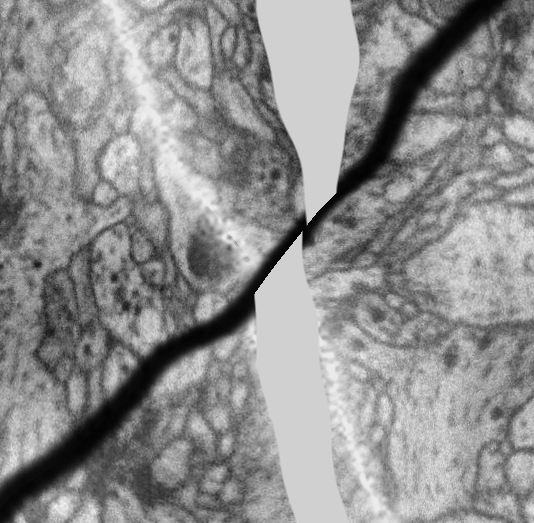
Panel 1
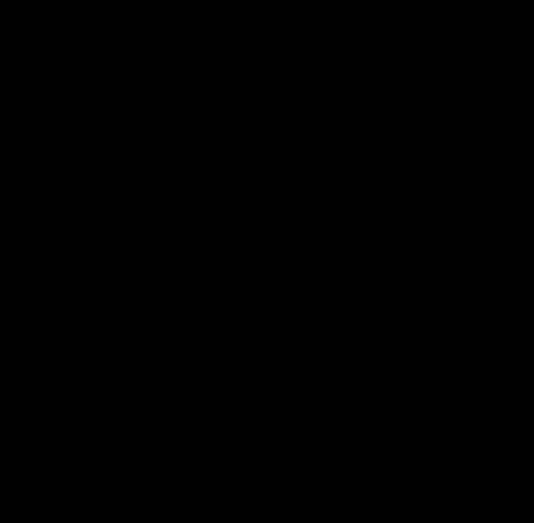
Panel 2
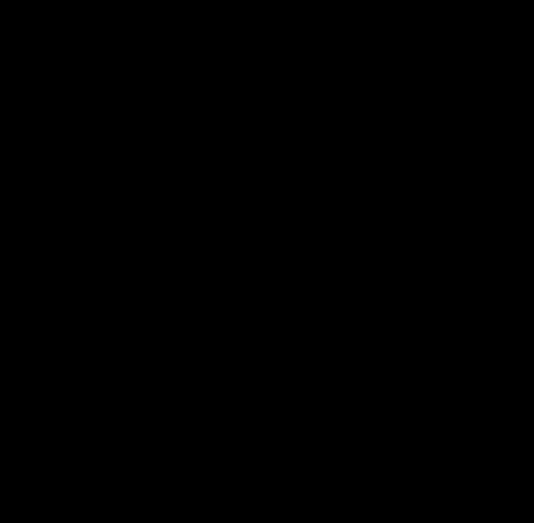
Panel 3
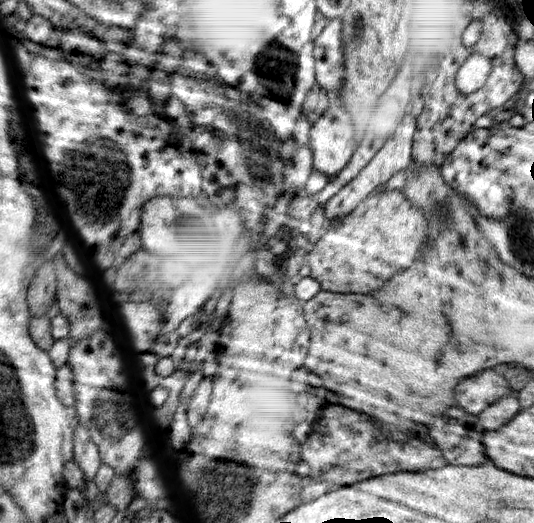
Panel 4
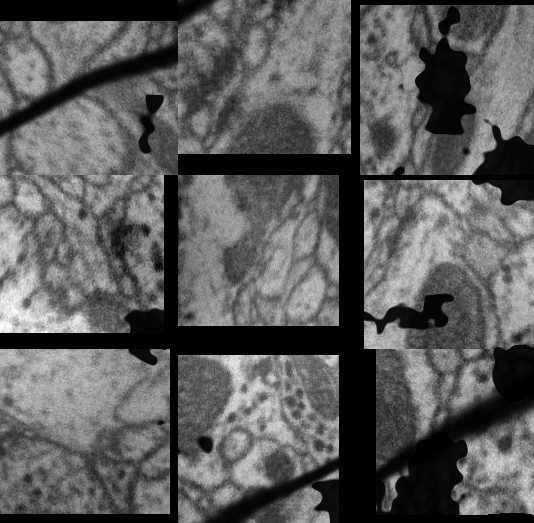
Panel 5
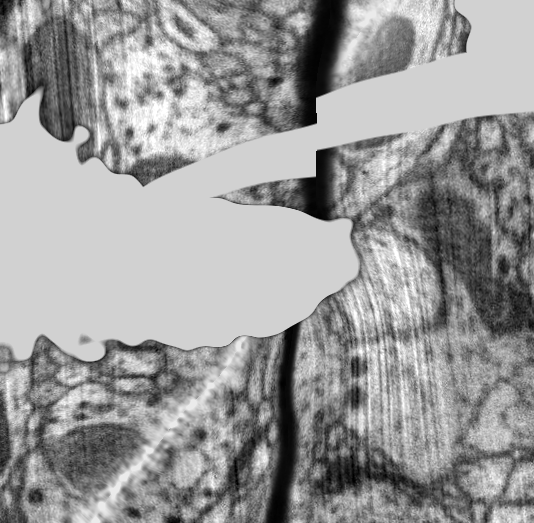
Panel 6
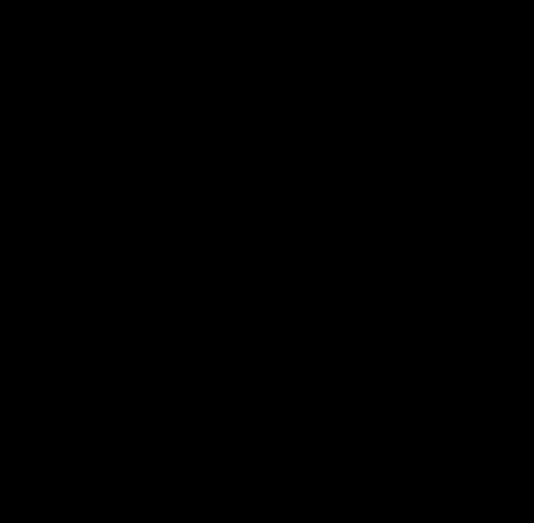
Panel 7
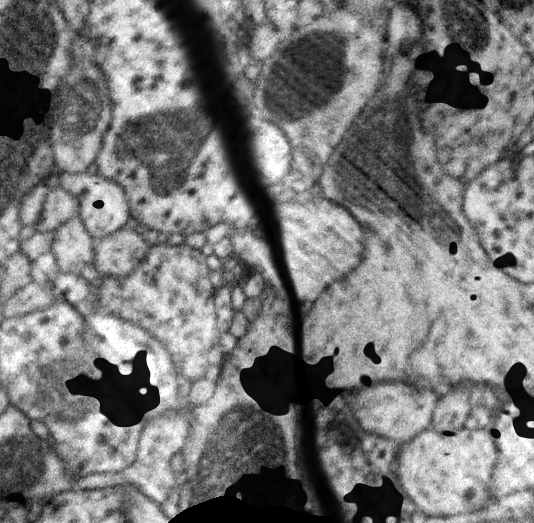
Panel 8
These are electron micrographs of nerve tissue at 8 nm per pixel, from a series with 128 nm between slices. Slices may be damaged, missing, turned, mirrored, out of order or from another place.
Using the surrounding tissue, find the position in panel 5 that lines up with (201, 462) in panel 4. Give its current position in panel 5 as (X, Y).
(257, 126)

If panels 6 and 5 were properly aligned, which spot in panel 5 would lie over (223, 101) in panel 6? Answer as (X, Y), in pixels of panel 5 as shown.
(49, 285)

